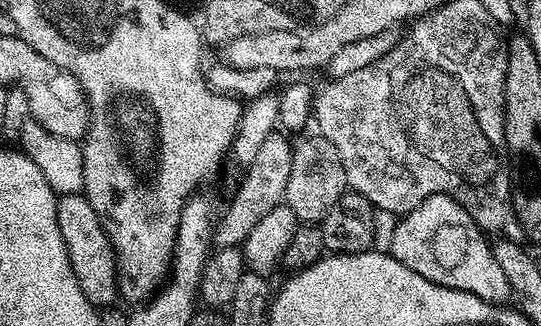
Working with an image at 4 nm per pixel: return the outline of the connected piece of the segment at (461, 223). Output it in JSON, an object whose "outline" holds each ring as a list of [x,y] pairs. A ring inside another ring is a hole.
{"outline":[[[446,194],[427,196],[423,204],[397,218],[388,253],[411,268],[411,272],[440,286],[471,292],[494,304],[510,301],[509,281],[503,276],[503,268],[499,268],[499,260],[495,260],[490,239],[469,213]]]}

